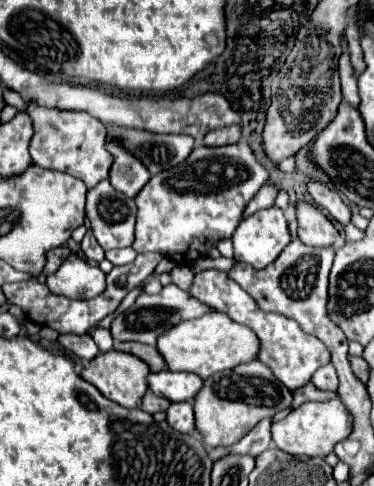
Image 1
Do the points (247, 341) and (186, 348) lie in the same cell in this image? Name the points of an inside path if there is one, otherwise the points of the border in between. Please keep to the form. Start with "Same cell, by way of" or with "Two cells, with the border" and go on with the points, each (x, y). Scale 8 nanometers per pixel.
Same cell, by way of (215, 336)

